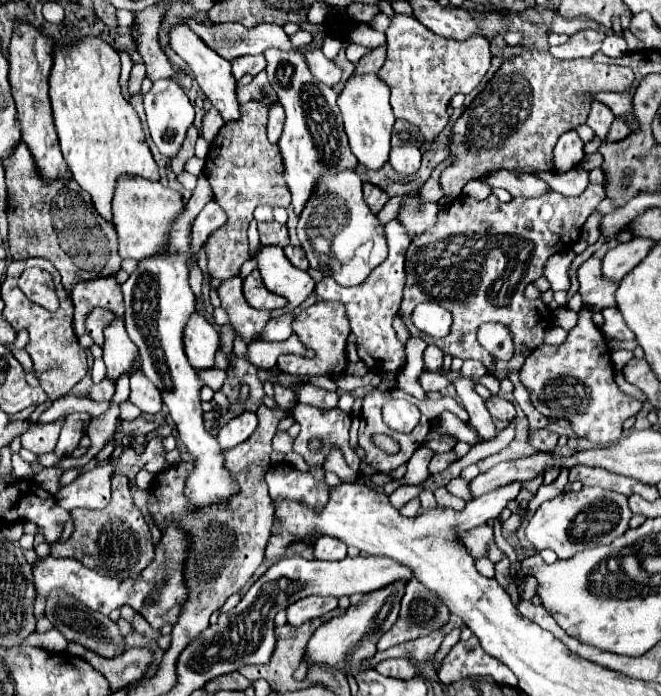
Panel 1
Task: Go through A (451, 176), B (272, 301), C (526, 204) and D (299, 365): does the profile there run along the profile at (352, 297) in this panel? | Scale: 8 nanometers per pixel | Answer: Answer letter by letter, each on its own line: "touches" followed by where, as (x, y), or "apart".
A: apart
B: apart
C: touches (405, 274)
D: touches (344, 310)

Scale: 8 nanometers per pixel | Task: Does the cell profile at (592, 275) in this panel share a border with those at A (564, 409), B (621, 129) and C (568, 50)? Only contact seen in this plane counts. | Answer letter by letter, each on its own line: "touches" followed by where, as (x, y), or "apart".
A: touches (588, 307)
B: apart
C: apart

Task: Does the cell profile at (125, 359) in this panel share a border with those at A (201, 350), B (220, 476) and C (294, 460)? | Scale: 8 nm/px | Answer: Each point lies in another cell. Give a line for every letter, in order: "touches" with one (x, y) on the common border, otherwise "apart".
A: apart
B: touches (131, 339)
C: apart

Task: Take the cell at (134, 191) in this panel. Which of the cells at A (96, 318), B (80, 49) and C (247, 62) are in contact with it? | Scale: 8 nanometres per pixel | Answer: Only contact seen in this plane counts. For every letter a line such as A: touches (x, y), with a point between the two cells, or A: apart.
A: apart
B: touches (116, 185)
C: apart

